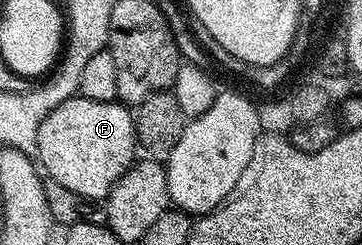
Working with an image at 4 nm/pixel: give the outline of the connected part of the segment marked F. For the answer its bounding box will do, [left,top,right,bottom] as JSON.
[36,96,140,200]

